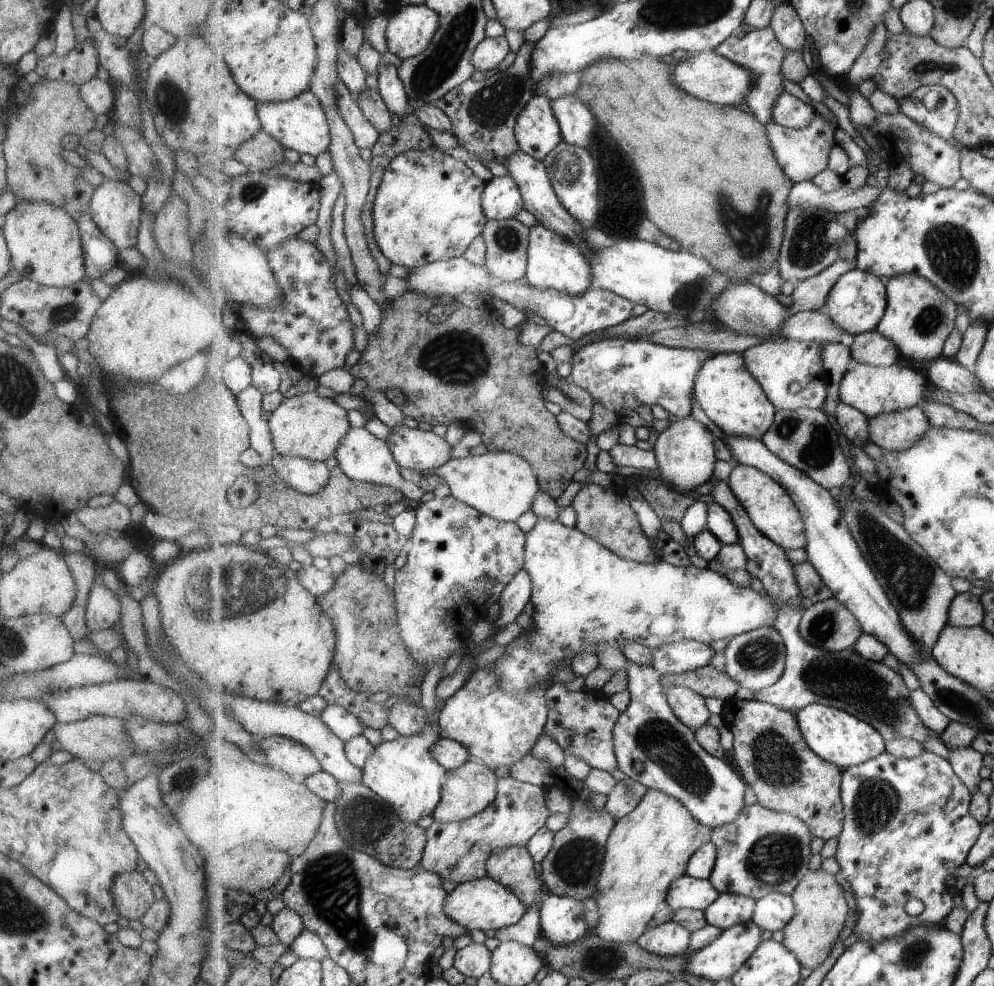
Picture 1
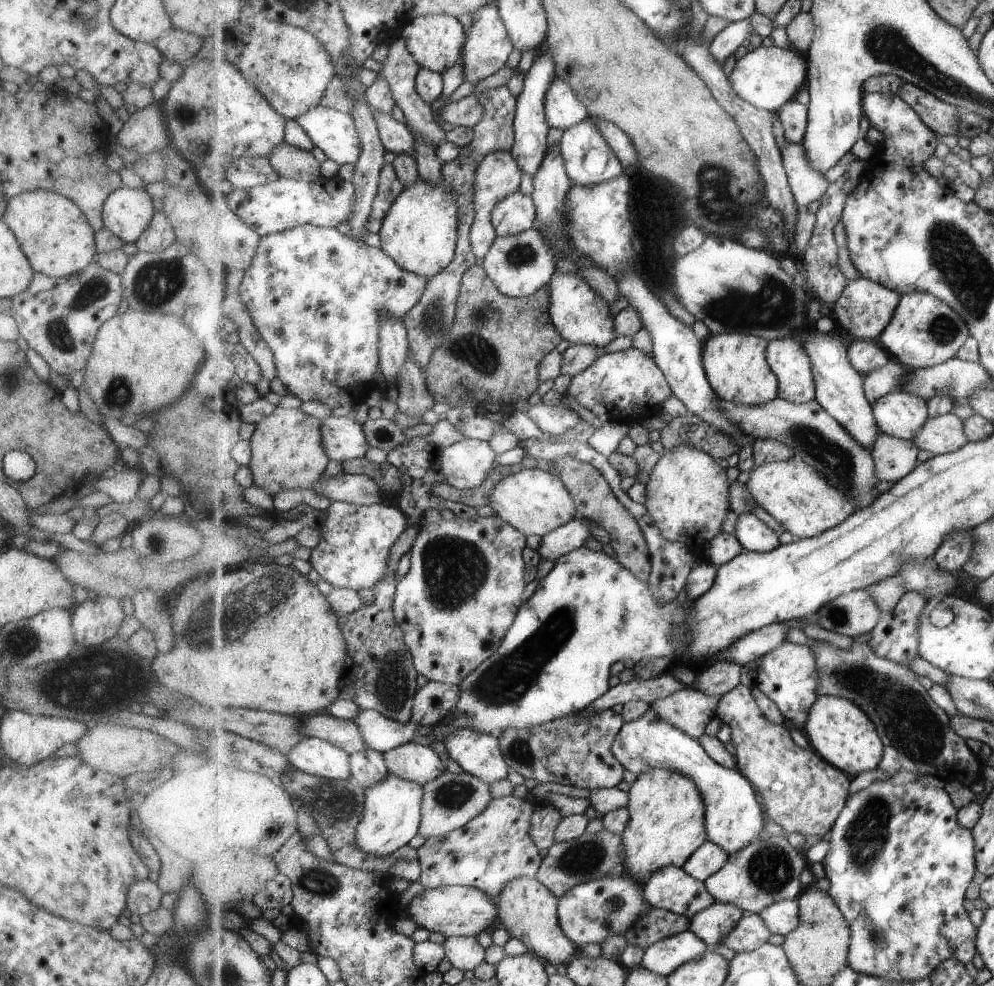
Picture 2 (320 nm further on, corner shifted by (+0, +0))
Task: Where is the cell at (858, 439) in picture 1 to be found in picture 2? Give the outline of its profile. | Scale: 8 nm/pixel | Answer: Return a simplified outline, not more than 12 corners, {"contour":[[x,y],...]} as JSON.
{"contour":[[881,433],[872,448],[880,481],[895,484],[919,464],[915,441]]}

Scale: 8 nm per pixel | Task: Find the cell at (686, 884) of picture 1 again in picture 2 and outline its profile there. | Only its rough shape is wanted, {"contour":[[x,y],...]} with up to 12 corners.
{"contour":[[684,867],[656,870],[653,907],[690,919],[716,901]]}

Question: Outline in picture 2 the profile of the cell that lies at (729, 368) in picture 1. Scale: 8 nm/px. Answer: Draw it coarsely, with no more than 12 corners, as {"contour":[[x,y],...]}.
{"contour":[[712,333],[707,378],[721,399],[779,397],[768,339]]}

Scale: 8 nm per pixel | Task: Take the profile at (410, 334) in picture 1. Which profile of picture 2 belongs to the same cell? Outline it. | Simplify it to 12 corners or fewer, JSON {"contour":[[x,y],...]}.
{"contour":[[479,263],[427,376],[436,402],[526,412],[562,336],[551,285]]}

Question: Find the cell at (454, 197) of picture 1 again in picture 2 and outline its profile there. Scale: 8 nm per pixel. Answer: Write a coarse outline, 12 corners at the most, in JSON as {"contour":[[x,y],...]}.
{"contour":[[406,187],[379,232],[401,268],[436,277],[456,257],[452,187]]}

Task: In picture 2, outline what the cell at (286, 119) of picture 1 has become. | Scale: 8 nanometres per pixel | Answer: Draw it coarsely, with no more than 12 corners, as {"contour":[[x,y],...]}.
{"contour":[[319,105],[296,121],[327,158],[362,153],[352,114]]}

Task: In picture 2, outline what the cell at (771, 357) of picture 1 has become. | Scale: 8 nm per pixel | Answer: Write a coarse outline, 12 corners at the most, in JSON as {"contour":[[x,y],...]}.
{"contour":[[791,336],[770,341],[779,397],[816,398],[808,350]]}

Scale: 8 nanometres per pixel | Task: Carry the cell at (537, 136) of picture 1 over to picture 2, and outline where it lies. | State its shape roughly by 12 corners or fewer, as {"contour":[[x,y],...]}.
{"contour":[[559,76],[545,108],[550,127],[564,131],[591,116],[572,84]]}

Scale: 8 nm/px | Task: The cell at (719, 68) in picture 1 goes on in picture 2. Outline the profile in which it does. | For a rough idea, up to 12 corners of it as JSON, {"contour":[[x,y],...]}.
{"contour":[[759,47],[732,64],[742,99],[777,114],[807,84],[807,56]]}

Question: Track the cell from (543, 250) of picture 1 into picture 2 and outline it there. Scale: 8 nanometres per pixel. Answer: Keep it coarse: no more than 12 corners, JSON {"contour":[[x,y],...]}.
{"contour":[[555,273],[552,321],[571,345],[618,334],[609,303],[584,279]]}

